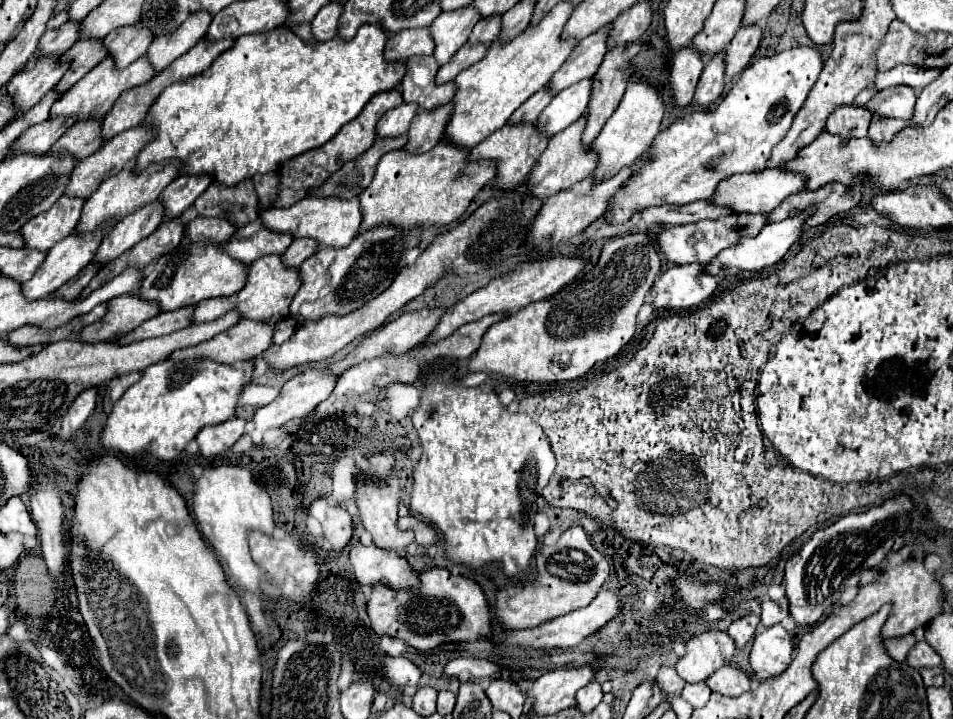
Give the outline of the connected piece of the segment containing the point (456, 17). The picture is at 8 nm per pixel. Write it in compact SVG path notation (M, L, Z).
M470 6L450 12L450 14L440 14L432 26L430 26L430 36L434 38L434 58L438 66L444 66L454 52L458 52L470 38L472 28L478 22L478 10L470 10Z

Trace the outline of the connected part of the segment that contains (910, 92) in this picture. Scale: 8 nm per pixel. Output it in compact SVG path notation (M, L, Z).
M890 86L880 90L866 106L874 114L886 114L890 118L902 118L910 120L914 116L914 106L916 106L916 92L910 86Z

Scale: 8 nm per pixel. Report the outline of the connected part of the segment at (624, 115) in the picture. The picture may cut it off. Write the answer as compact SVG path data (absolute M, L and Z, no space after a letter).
M644 78L632 80L626 88L626 94L618 110L608 118L598 138L590 144L590 150L598 156L596 170L594 170L594 182L600 184L606 178L612 178L614 174L618 174L622 168L632 166L636 158L646 152L646 146L650 146L654 136L660 132L662 116L664 116L664 106L662 106L662 100L658 98L658 92L652 86L648 86Z

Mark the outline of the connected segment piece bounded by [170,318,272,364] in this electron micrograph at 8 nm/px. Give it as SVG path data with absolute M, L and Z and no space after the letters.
M240 320L230 330L200 342L198 346L176 350L172 360L210 358L222 364L240 364L260 356L272 344L272 326L254 320Z

